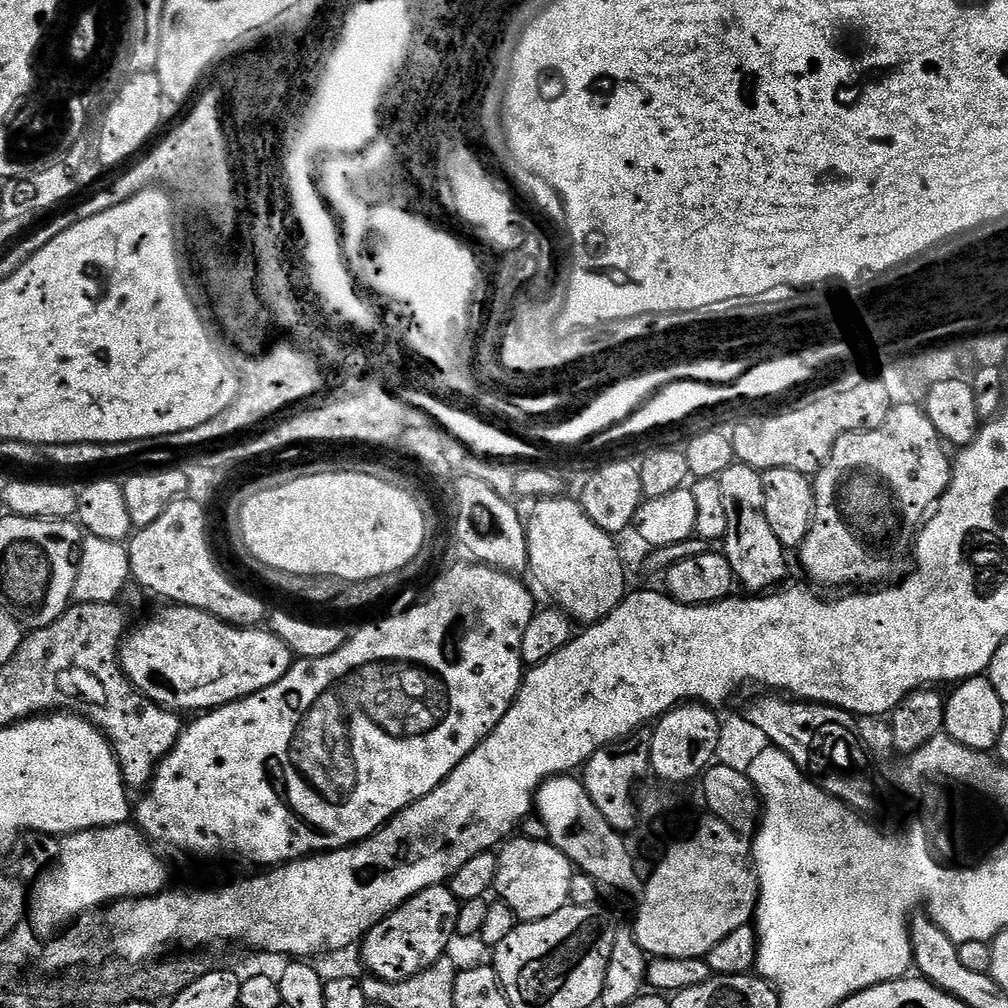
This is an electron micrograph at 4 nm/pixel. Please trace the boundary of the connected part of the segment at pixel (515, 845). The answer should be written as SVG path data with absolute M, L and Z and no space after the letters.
M512 838L499 849L498 874L494 885L494 892L499 899L504 901L510 910L514 910L517 921L541 920L558 910L568 907L571 898L571 882L574 875L574 866L548 840L530 840Z

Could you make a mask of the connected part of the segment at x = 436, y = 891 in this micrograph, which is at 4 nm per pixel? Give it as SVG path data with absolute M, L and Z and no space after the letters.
M436 884L432 888L414 894L400 908L385 916L380 923L374 925L362 941L363 967L378 980L385 980L388 984L397 984L403 980L414 978L422 970L434 966L449 951L448 943L456 936L456 923L461 901L452 893L451 887Z

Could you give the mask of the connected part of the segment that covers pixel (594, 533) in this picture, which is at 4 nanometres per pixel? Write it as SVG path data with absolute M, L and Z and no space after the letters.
M557 494L535 501L532 513L527 513L528 530L528 572L540 583L540 588L549 596L551 603L566 613L577 625L591 626L605 620L624 600L624 571L626 565L620 560L617 541L613 533L602 530L590 522L579 499L572 500L565 494Z

